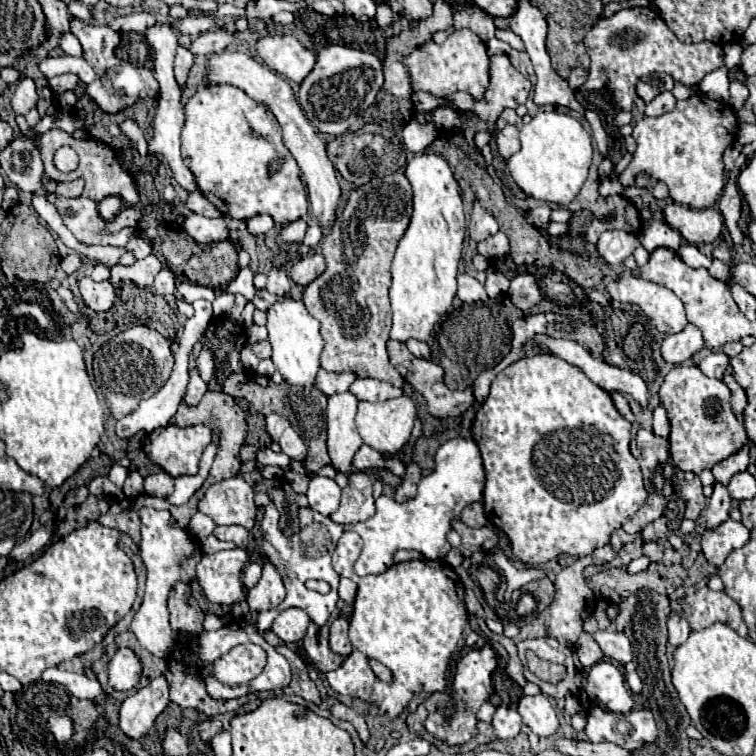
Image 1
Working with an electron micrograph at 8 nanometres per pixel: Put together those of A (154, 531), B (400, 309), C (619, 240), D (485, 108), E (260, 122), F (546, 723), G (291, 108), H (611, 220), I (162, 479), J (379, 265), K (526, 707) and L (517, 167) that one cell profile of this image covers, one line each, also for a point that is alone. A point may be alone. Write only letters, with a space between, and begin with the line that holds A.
A
B
C
D
E
F K
G
H
I
J
L

